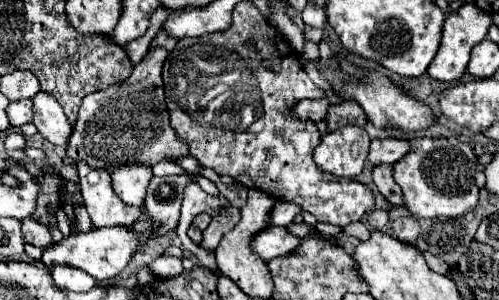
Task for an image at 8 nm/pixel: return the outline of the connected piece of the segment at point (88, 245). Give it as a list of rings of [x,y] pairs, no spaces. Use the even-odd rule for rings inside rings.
[[[112,226],[112,228],[98,228],[98,230],[90,230],[86,234],[70,234],[68,238],[58,242],[58,248],[50,248],[44,250],[42,254],[42,262],[50,268],[52,264],[70,264],[76,268],[82,268],[84,272],[88,272],[90,276],[94,276],[98,282],[102,280],[112,280],[116,278],[130,262],[132,254],[138,250],[138,246],[144,242],[142,236],[148,234],[148,238],[156,238],[156,234],[152,232],[152,226],[146,232],[136,230],[136,226],[130,228],[122,228],[122,226]]]

